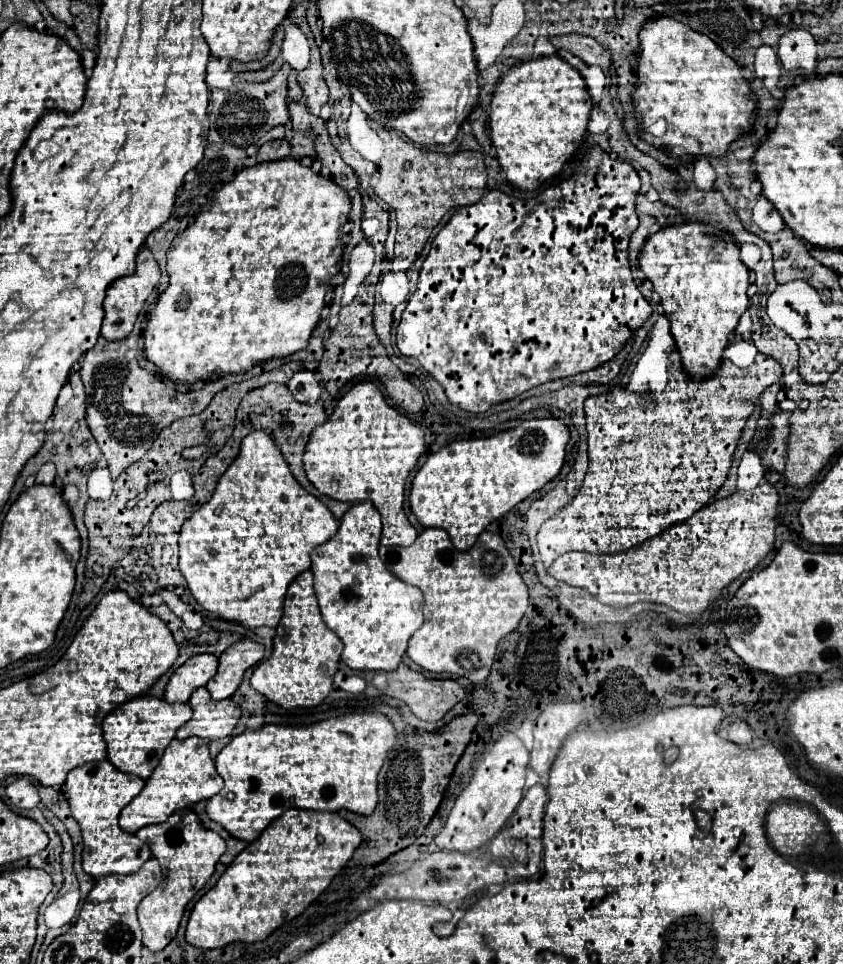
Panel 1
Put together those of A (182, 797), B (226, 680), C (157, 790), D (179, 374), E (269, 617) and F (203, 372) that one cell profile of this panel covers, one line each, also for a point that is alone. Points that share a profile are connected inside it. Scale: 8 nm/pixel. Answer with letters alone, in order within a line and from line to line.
A C
B
D F
E

